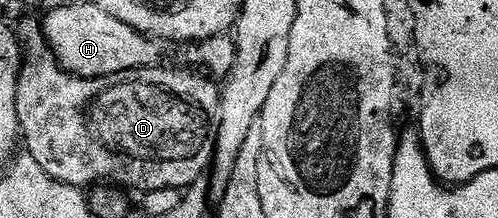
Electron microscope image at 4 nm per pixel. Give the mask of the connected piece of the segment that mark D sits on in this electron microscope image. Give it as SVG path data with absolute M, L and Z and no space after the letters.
M32 17L26 18L21 23L20 29L18 25L18 36L23 57L20 66L20 78L16 84L16 106L18 107L18 119L20 120L20 133L22 134L23 144L24 141L28 144L27 156L34 158L38 163L38 167L42 167L42 171L46 171L46 175L50 175L67 185L96 187L101 183L111 183L113 186L123 187L125 190L141 189L140 193L145 195L163 189L187 190L201 180L200 176L203 173L205 176L209 172L216 151L216 130L218 128L220 98L222 96L221 86L211 76L200 71L193 71L188 67L168 70L164 70L164 67L149 67L122 71L118 75L110 75L109 77L75 77L73 73L68 73L65 69L60 68L60 62L56 60L55 54L52 53L52 48L44 37L44 26L39 20L36 19L35 21Z

